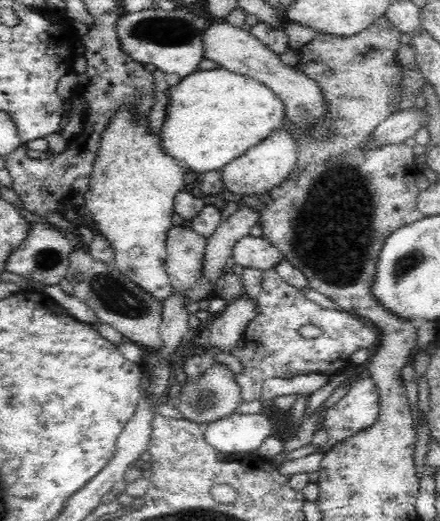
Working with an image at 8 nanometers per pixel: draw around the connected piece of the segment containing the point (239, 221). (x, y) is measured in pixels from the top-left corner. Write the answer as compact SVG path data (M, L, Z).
M241 205L226 220L219 222L218 228L206 239L202 261L203 278L215 287L226 266L226 259L232 254L235 242L249 234L249 230L259 222L259 210Z

